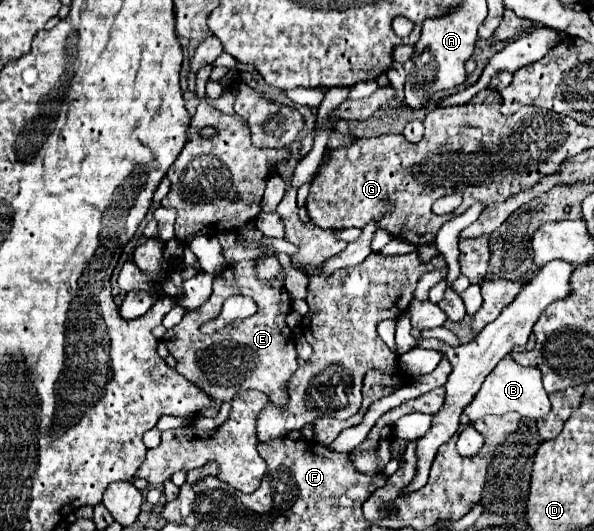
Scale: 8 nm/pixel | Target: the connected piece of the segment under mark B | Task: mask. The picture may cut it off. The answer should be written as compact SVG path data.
M504 356L496 370L488 376L488 380L482 384L478 394L472 398L472 402L464 408L464 414L470 420L482 418L486 414L508 414L508 412L518 412L520 416L526 418L542 418L550 412L550 400L548 394L542 386L542 374L538 368L526 368L520 366L512 360L512 356Z

